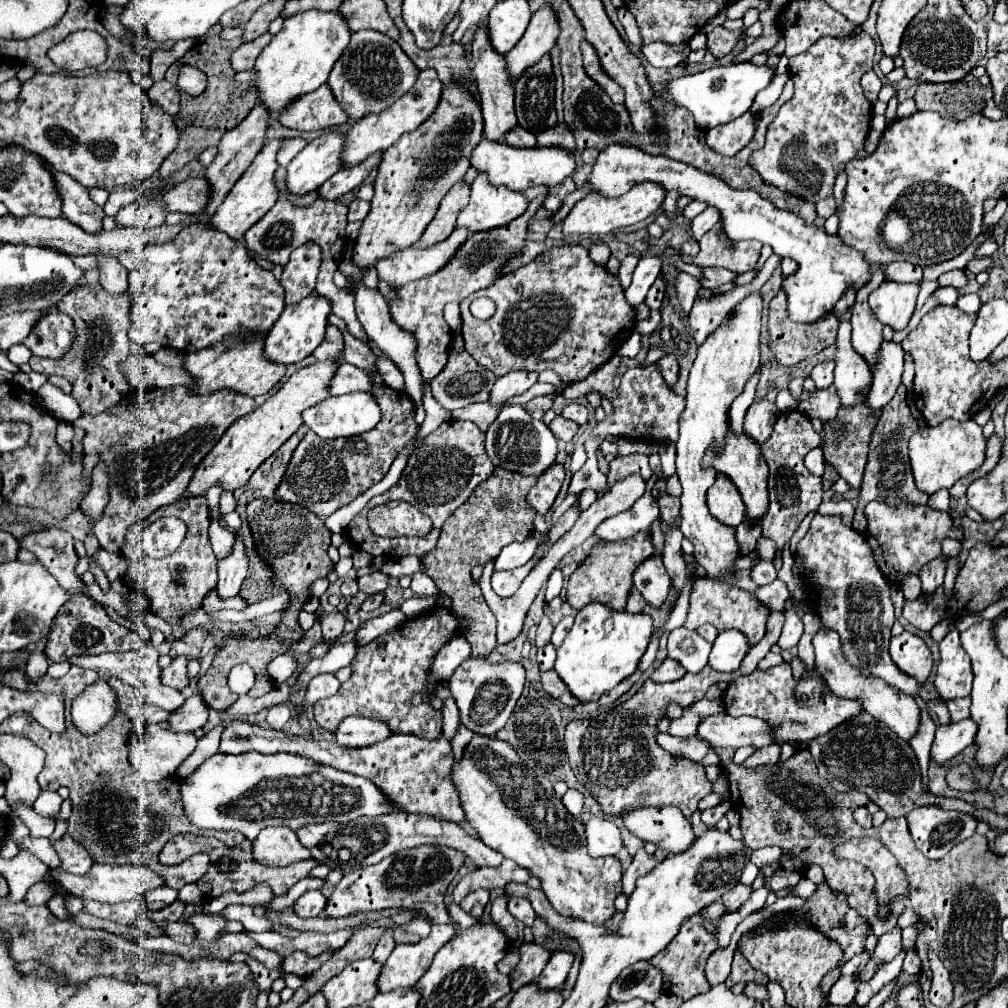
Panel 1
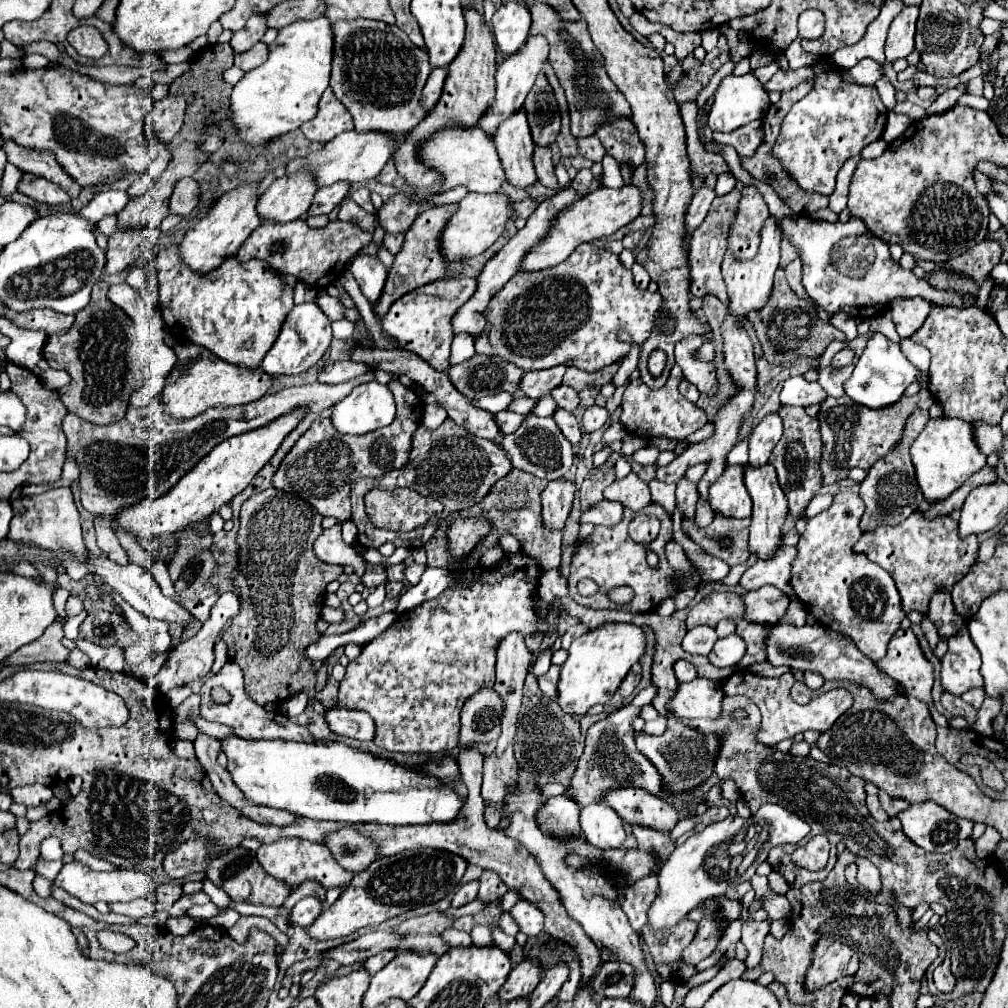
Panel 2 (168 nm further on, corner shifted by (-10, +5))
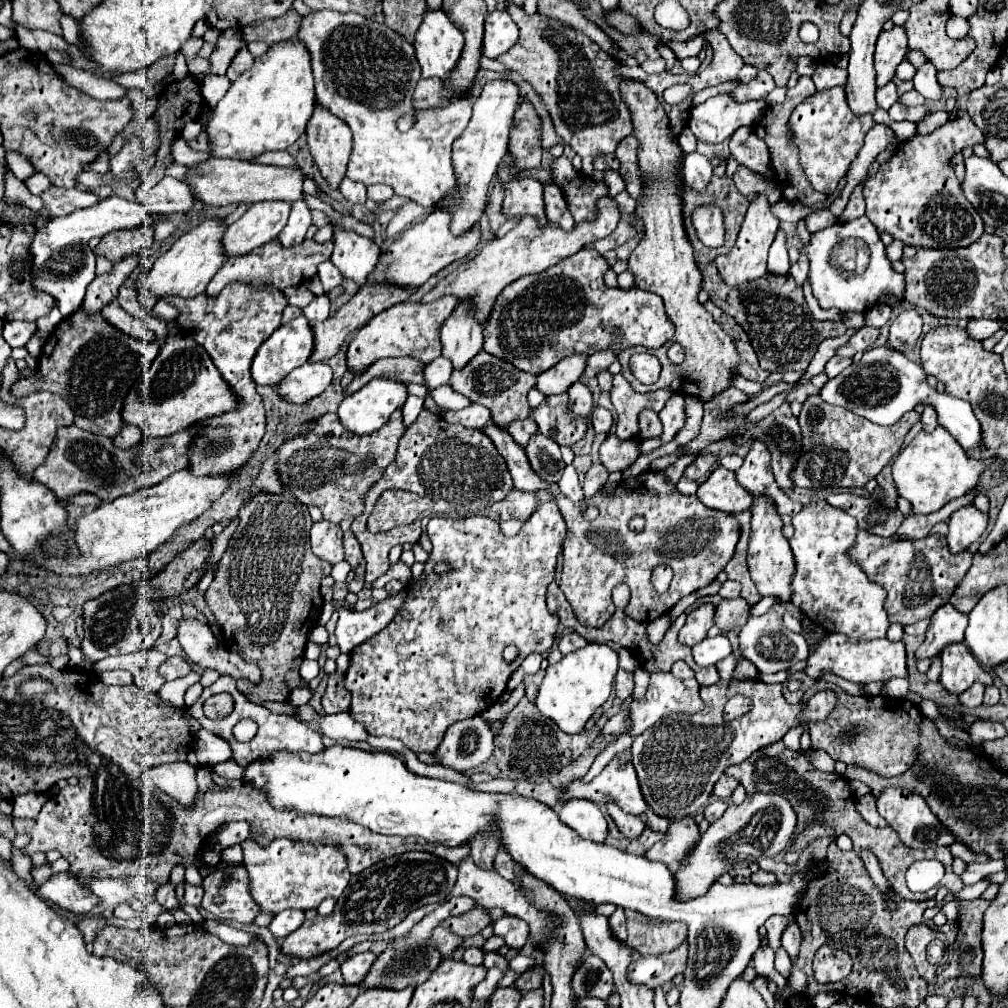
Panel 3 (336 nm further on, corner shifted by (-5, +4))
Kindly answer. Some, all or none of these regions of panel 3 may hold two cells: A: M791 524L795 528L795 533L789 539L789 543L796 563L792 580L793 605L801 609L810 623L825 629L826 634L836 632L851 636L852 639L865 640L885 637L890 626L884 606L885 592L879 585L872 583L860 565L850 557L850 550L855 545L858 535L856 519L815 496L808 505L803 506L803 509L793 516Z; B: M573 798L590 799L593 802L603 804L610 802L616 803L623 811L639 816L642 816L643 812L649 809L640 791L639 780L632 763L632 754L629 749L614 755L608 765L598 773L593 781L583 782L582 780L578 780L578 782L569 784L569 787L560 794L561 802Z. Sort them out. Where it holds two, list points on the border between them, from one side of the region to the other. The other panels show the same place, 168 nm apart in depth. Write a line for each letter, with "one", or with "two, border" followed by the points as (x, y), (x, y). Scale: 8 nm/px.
A: one
B: one

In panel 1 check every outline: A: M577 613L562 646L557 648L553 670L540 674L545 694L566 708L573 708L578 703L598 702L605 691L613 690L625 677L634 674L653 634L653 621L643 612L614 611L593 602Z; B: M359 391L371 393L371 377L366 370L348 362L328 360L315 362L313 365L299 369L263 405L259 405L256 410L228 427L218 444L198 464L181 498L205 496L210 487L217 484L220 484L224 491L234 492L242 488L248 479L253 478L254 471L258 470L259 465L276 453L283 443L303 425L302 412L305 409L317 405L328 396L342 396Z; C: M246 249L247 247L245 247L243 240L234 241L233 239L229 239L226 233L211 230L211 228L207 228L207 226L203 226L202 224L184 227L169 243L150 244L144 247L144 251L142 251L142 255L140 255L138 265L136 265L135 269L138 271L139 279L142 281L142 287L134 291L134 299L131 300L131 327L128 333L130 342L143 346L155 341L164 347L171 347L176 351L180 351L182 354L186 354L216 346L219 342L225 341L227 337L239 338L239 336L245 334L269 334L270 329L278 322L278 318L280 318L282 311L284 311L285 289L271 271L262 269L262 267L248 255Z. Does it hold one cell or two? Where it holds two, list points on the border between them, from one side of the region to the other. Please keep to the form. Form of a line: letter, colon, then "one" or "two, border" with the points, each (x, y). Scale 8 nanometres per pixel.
A: two, border (552, 670), (565, 686), (579, 702)
B: two, border (340, 362), (327, 385), (327, 391), (330, 395)
C: one

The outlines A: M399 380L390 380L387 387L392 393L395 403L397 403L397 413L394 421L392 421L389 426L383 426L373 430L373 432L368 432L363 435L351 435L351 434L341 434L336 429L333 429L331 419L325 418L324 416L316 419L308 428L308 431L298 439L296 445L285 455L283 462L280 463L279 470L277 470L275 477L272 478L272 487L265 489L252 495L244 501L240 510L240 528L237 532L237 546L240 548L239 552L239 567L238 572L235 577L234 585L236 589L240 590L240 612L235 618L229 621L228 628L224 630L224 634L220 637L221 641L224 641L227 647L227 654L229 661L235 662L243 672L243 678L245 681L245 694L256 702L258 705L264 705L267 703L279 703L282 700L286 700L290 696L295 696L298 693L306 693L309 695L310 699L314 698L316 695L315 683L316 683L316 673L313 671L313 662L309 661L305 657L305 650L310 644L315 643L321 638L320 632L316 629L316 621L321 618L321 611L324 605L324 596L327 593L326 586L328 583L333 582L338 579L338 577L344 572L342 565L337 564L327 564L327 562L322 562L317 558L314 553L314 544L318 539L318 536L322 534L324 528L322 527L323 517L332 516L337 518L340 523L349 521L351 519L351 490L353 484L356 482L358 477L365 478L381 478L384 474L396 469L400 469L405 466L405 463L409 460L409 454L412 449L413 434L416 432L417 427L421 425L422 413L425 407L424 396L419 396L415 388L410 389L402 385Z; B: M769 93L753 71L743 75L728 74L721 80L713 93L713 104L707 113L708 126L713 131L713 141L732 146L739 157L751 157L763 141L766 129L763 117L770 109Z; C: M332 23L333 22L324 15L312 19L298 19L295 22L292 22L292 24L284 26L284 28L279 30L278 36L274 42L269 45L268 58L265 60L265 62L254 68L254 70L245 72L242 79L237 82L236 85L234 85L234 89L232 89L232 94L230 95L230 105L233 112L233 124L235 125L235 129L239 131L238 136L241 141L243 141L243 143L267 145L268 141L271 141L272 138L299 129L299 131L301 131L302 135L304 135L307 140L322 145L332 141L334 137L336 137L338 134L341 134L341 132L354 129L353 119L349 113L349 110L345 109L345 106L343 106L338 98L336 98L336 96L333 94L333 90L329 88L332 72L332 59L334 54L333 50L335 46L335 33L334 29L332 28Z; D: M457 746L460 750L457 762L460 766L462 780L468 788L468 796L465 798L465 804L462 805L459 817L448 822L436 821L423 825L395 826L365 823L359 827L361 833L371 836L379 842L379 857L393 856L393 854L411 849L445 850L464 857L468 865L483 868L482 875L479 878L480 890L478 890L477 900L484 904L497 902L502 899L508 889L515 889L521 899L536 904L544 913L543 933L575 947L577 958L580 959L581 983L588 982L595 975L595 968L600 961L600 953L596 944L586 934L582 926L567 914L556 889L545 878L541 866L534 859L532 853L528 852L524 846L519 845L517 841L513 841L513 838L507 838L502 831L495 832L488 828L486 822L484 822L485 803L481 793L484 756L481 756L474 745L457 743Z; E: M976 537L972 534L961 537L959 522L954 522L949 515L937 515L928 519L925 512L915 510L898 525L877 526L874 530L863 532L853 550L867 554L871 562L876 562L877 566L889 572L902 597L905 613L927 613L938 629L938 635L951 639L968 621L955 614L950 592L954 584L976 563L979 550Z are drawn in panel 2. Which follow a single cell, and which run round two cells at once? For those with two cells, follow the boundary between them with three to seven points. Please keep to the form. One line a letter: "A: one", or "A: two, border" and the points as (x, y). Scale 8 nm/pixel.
A: two, border (272, 487), (297, 494), (308, 501), (323, 516)
B: two, border (761, 120), (759, 118), (753, 119), (727, 132), (713, 131)
C: two, border (328, 87), (319, 98), (315, 114), (304, 121), (299, 128)
D: two, border (483, 869), (494, 870), (508, 888)
E: two, border (949, 592), (942, 586), (939, 586), (928, 600), (927, 612)

